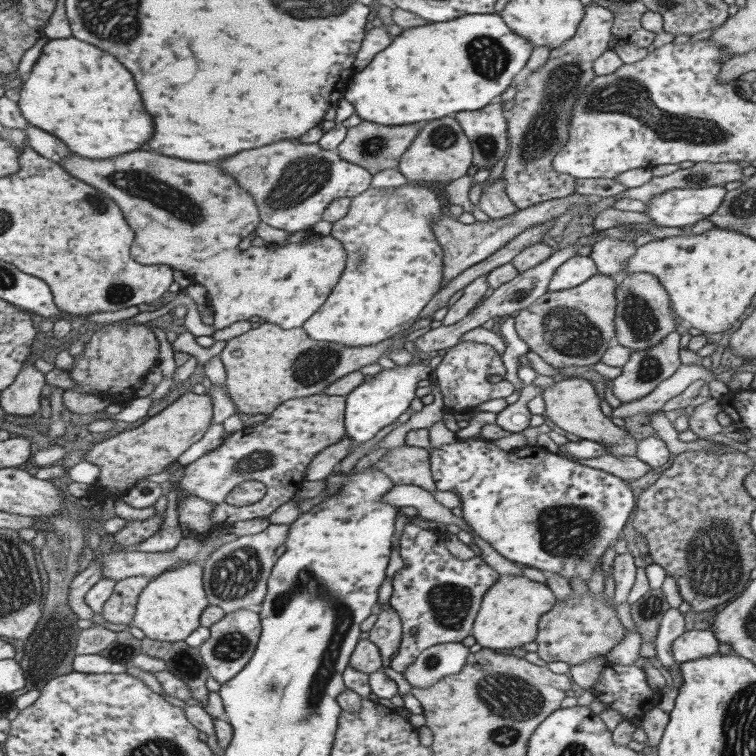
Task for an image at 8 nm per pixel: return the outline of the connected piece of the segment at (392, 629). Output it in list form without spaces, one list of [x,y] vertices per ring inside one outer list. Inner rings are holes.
[[[387,603],[384,605],[376,604],[379,611],[377,619],[367,634],[368,639],[378,648],[381,664],[387,667],[390,663],[389,658],[398,649],[401,638],[401,621],[394,608]]]

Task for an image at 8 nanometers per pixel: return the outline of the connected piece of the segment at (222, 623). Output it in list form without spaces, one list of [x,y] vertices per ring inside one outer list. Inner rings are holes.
[[[242,608],[229,614],[224,613],[223,618],[208,629],[209,637],[200,644],[198,653],[209,677],[221,685],[233,679],[251,658],[260,635],[260,618],[257,609]]]

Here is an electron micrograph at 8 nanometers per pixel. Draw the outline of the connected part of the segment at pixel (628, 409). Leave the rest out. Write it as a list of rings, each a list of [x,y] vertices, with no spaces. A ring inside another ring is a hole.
[[[680,364],[677,370],[662,380],[649,392],[633,402],[620,404],[618,408],[611,409],[610,418],[625,418],[637,415],[639,413],[655,413],[660,411],[662,406],[673,396],[681,394],[691,382],[700,380],[708,383],[712,379],[720,380],[725,386],[730,382],[734,373],[730,370],[723,371],[719,374],[713,374],[706,369],[706,366],[691,364]]]

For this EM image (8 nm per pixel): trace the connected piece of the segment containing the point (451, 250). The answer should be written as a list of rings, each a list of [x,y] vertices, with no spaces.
[[[577,193],[569,194],[566,198],[557,198],[549,200],[525,209],[519,209],[517,212],[500,218],[499,220],[489,219],[488,221],[475,221],[471,224],[463,224],[457,219],[447,216],[447,212],[432,222],[431,228],[442,250],[442,279],[440,286],[449,284],[449,281],[463,269],[473,266],[475,263],[481,262],[490,254],[494,253],[501,245],[509,242],[518,232],[537,223],[545,222],[547,219],[557,218],[559,214],[563,214],[567,208],[573,205],[584,204],[585,200]]]

